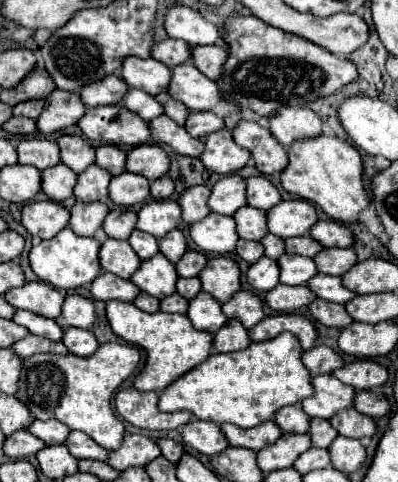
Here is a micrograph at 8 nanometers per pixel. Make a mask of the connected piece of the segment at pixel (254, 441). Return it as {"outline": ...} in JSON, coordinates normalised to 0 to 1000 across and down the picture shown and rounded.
{"outline":[[[688,873],[653,878],[648,886],[628,886],[628,890],[608,890],[608,886],[588,886],[583,878],[568,878],[558,882],[558,894],[573,907],[578,923],[633,932],[633,936],[653,936],[658,927],[688,919],[709,902],[704,886]]]}

